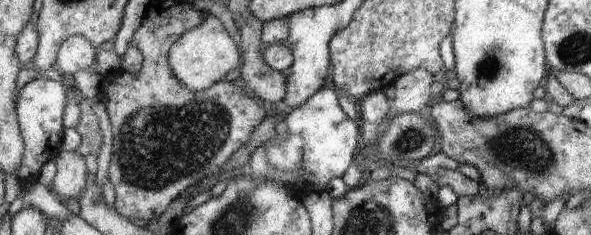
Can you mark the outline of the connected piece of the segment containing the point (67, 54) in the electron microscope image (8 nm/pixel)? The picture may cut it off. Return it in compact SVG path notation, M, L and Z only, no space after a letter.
M74 35L64 41L58 49L56 67L62 73L70 73L70 75L74 75L82 69L89 70L95 67L97 51L88 39Z

